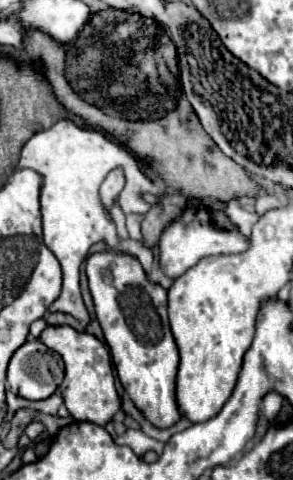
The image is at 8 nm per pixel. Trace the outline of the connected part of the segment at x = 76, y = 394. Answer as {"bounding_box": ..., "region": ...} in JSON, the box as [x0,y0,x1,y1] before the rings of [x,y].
{"bounding_box":[40,326,120,426],"region":[[[46,326],[40,340],[58,352],[66,364],[66,376],[60,392],[70,416],[78,422],[96,422],[104,426],[120,410],[120,398],[114,388],[114,372],[108,348],[88,332],[78,332],[70,326]]]}

